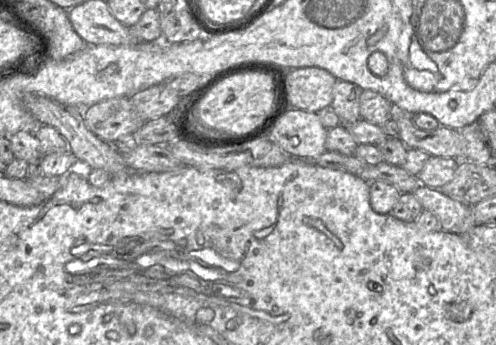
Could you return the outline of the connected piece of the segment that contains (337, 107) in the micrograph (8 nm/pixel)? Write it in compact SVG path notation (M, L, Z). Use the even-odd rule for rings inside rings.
M337 80L333 88L332 108L341 124L352 124L361 119L359 99L363 89L356 84Z

